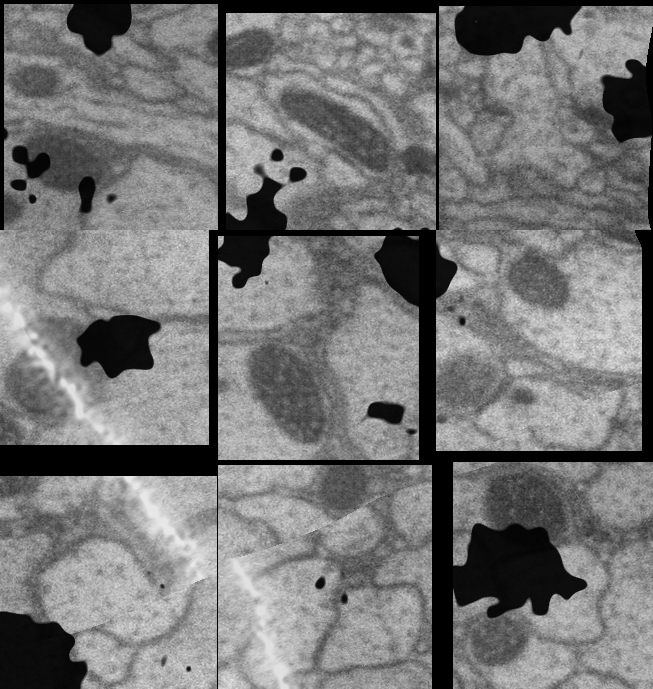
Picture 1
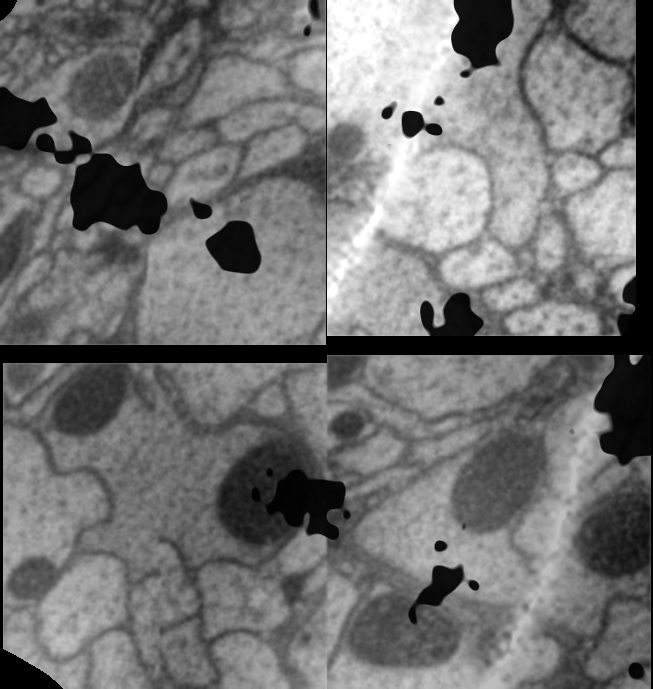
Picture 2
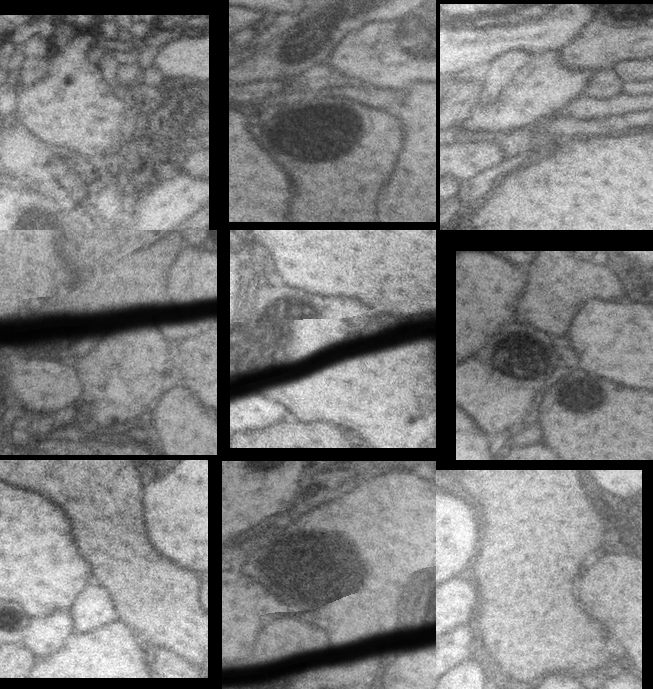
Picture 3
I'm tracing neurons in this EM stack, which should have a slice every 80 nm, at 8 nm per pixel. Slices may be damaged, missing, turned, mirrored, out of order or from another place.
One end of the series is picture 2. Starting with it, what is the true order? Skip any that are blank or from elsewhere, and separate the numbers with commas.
2, 3, 1

